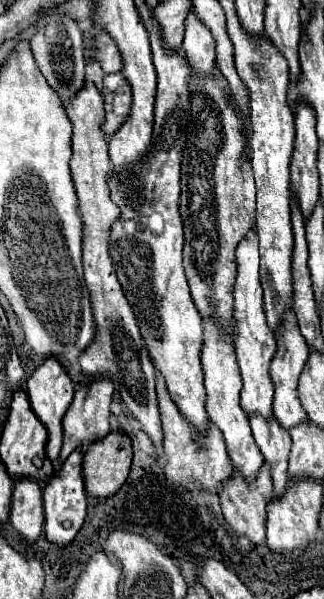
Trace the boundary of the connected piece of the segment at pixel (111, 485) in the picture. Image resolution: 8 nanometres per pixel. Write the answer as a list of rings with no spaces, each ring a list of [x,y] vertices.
[[[110,432],[102,440],[94,440],[86,454],[84,454],[84,482],[86,482],[86,494],[96,498],[112,496],[128,478],[132,464],[132,444],[126,432]]]

